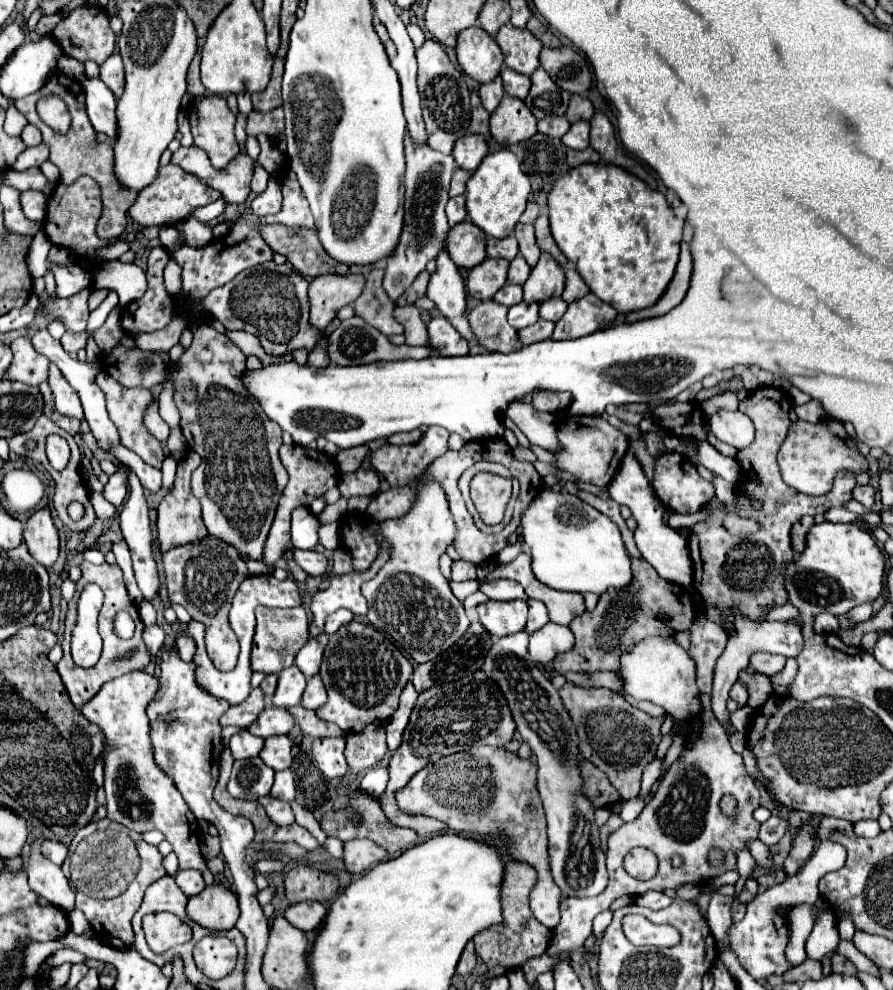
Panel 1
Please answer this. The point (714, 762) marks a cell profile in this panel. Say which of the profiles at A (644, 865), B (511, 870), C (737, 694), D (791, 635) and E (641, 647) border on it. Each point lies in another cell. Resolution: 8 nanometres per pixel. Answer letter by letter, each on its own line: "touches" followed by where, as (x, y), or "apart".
A: touches (634, 876)
B: touches (549, 940)
C: apart
D: touches (718, 719)
E: touches (699, 715)

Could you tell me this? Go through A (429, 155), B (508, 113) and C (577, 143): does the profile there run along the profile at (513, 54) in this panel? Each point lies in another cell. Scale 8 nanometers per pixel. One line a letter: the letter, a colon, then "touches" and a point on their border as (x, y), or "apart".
A: apart
B: apart
C: apart

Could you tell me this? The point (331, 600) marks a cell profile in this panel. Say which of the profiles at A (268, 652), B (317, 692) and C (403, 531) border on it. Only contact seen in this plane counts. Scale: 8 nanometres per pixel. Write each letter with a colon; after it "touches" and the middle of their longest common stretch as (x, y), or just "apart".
A: touches (307, 629)
B: apart
C: touches (372, 578)

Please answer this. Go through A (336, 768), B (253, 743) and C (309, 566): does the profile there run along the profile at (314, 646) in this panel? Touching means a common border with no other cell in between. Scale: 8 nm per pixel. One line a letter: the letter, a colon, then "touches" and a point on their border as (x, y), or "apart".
A: apart
B: apart
C: apart

